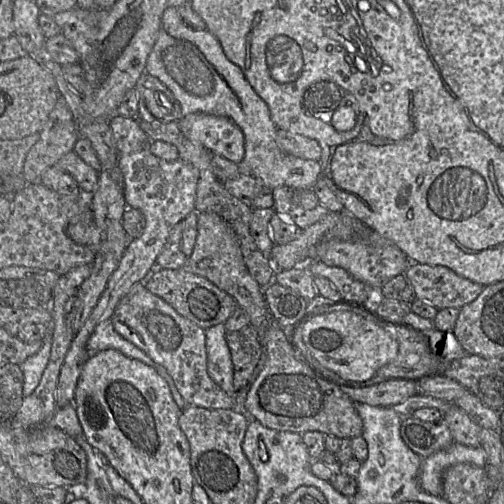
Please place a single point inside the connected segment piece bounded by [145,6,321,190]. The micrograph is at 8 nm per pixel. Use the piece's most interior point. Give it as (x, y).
(191, 63)

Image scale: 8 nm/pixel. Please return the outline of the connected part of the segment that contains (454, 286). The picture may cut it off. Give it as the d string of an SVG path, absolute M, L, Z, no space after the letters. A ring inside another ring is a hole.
M410 263L404 272L416 299L440 309L462 308L474 301L484 286L456 274L445 266Z

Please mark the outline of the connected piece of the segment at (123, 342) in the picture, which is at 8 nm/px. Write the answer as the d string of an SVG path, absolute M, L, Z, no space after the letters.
M112 319L100 322L87 342L87 350L90 355L107 349L115 349L127 357L140 360L154 367L156 370L160 365L142 349L121 336L115 330Z

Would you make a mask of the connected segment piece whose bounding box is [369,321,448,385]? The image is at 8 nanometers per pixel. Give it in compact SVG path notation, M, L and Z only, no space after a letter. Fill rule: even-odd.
M381 321L381 325L399 344L396 358L380 367L370 385L388 379L419 379L442 374L448 364L441 356L434 353L424 333L409 324L393 324Z

